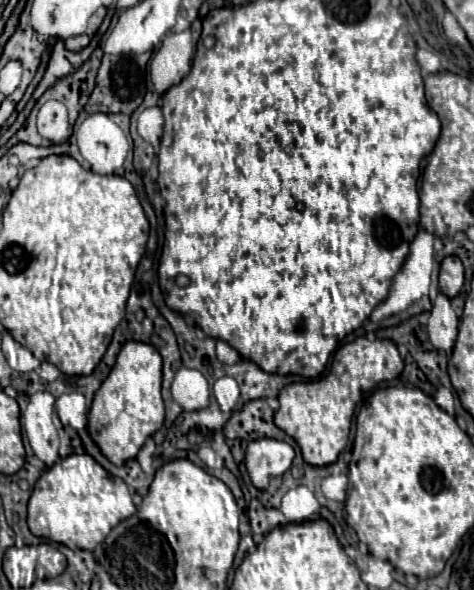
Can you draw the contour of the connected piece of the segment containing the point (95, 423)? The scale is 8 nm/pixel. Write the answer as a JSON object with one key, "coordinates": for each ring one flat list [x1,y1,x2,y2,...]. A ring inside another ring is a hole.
{"coordinates":[[126,342,116,356,108,378,98,388,92,408,88,412,88,432,98,444,102,454,122,466,126,460,136,458,144,440,164,424,164,402,160,394,162,384,162,358,158,350,142,342]]}

